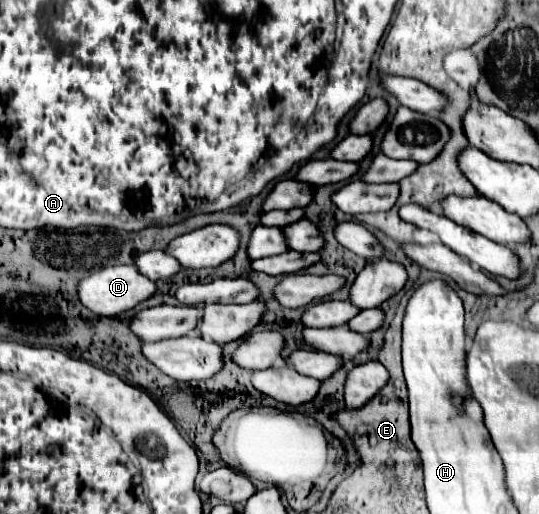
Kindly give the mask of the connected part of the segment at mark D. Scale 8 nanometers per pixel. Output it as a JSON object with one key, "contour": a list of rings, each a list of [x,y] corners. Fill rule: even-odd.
{"contour":[[[108,266],[88,278],[84,278],[78,284],[78,294],[80,294],[80,302],[92,310],[98,316],[118,316],[122,312],[128,312],[132,308],[136,308],[138,304],[142,304],[144,300],[148,300],[150,296],[156,294],[156,284],[152,280],[148,280],[144,274],[138,272],[138,268],[134,266]]]}

